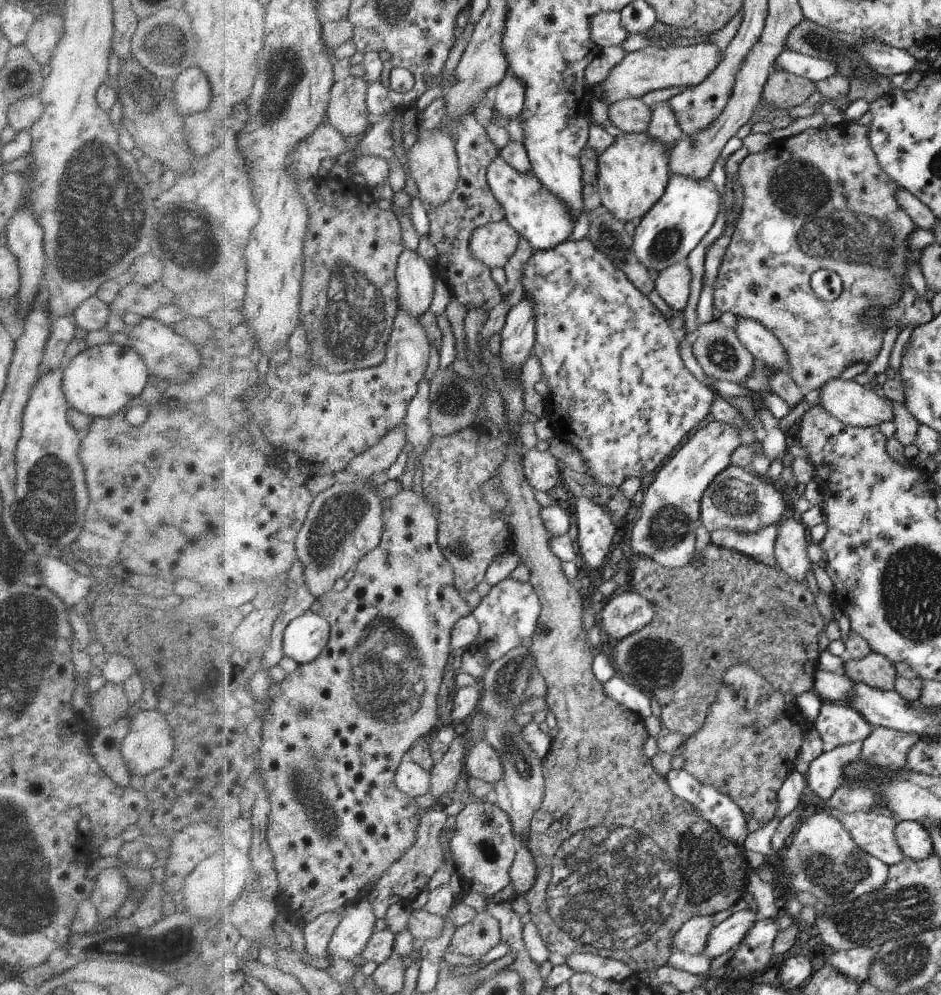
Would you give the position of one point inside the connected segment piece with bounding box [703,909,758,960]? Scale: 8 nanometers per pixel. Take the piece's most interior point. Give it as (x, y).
(724, 936)

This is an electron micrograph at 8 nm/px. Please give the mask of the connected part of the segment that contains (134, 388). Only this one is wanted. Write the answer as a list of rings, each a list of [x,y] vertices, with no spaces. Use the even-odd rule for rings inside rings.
[[[108,342],[82,351],[66,363],[62,390],[70,408],[93,417],[112,418],[128,402],[139,398],[148,379],[148,367],[134,347]]]

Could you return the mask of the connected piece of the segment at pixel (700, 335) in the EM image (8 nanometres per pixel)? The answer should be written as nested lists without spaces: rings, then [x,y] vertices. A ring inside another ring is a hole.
[[[719,319],[699,324],[691,342],[694,358],[708,377],[740,385],[740,382],[744,382],[752,374],[754,360],[752,354],[738,340],[735,329],[724,326]]]

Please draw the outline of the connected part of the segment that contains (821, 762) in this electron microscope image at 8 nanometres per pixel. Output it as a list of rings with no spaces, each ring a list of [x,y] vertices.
[[[863,742],[836,747],[823,751],[810,762],[805,774],[806,784],[812,792],[823,800],[832,798],[844,780],[844,768],[861,756]]]

